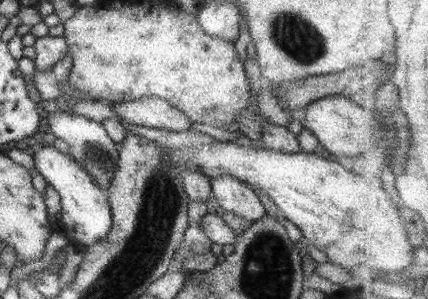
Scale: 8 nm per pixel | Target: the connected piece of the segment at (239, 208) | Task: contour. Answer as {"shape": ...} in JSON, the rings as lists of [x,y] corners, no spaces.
{"shape":[[[221,175],[211,179],[210,195],[215,197],[225,212],[245,217],[251,222],[261,219],[266,213],[251,187],[237,181],[235,177]]]}

